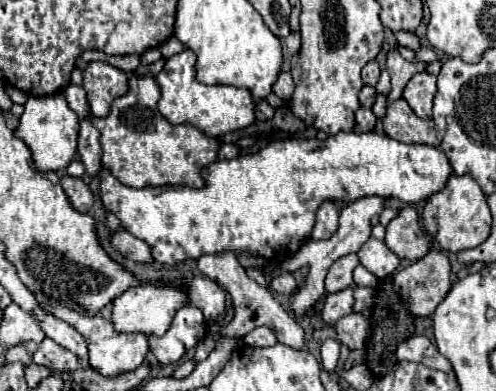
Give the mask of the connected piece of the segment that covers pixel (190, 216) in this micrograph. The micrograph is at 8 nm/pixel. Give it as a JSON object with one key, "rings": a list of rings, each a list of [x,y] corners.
{"rings":[[[339,132],[335,136],[329,136],[325,142],[319,142],[317,138],[292,137],[273,141],[257,154],[245,154],[233,160],[219,160],[203,170],[203,176],[207,180],[205,188],[163,186],[137,190],[121,184],[111,172],[101,168],[99,192],[105,210],[113,212],[127,232],[147,242],[153,260],[161,264],[173,266],[181,260],[199,258],[201,254],[215,254],[221,250],[233,250],[235,254],[241,250],[249,250],[267,260],[283,262],[291,258],[305,244],[305,240],[309,240],[315,224],[317,206],[323,200],[329,198],[353,202],[363,196],[377,194],[381,198],[397,198],[407,204],[417,204],[441,192],[451,174],[453,166],[441,148],[427,144],[405,144],[375,132]]]}

